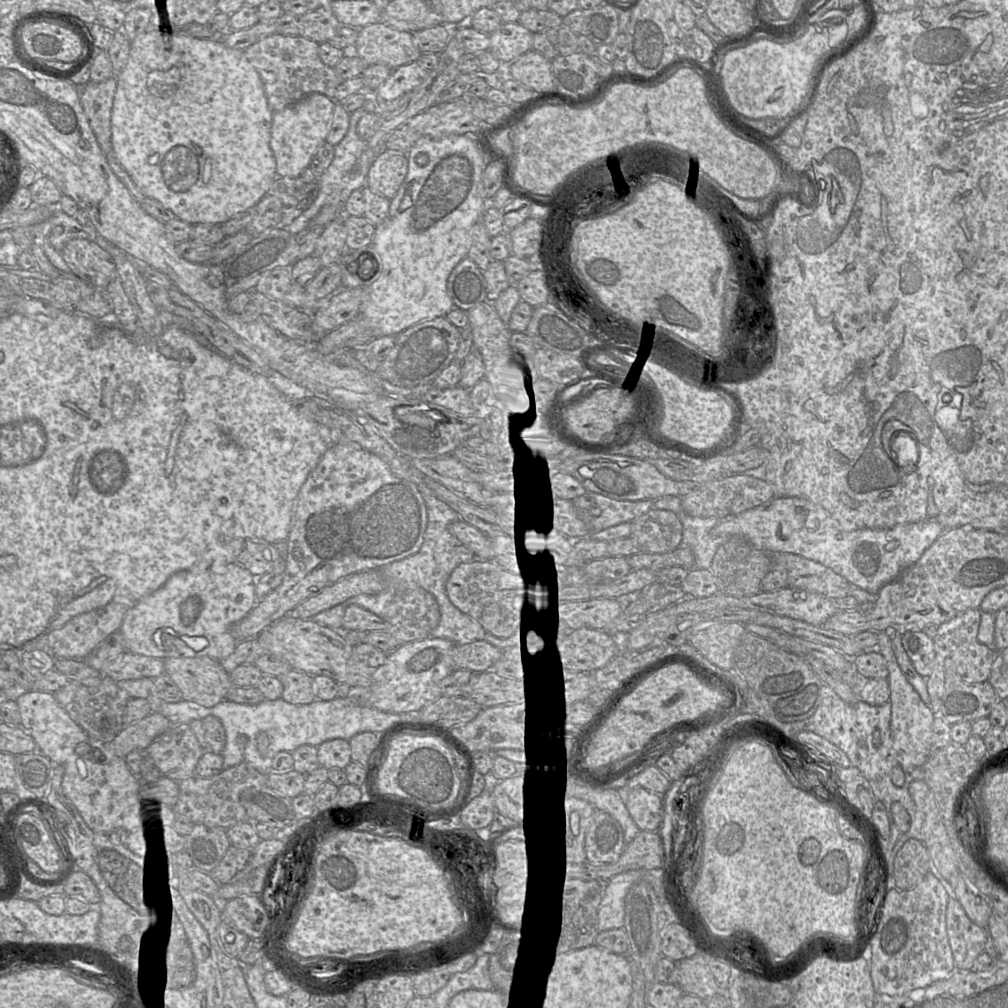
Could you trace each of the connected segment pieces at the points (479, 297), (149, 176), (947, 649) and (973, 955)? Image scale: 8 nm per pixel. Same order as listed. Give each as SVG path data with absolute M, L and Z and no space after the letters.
M468 256L465 257L450 273L447 292L455 308L470 310L486 300L484 271Z
M150 28L131 41L129 59L117 77L117 89L111 112L112 154L137 188L145 196L157 200L171 210L176 218L190 225L222 224L254 207L278 177L276 160L270 147L273 114L260 75L245 56L244 50L229 48L220 38L196 38L178 28Z
M969 609L938 626L937 634L933 638L935 650L933 669L929 677L926 678L930 706L937 715L939 714L941 700L945 693L947 670L955 670L967 684L985 682L989 679L997 651L978 641L977 635L980 621L980 609Z
M955 897L947 904L946 928L956 969L973 970L975 959L984 951L987 929L975 924Z

